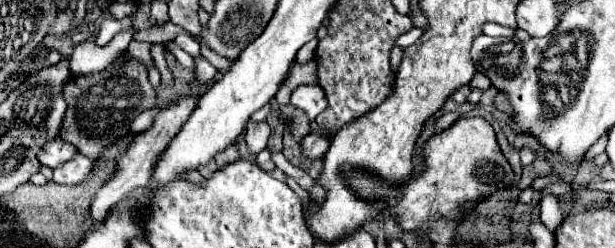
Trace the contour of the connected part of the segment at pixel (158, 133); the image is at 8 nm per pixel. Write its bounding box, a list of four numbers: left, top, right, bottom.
[91,99,195,221]

